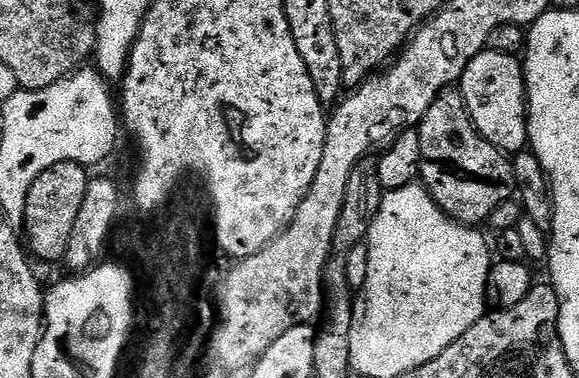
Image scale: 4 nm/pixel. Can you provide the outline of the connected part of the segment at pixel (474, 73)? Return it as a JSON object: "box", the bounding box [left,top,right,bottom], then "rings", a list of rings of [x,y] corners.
{"box":[460,49,527,155],"rings":[[[483,49],[472,63],[468,63],[460,88],[476,131],[480,131],[492,147],[507,155],[521,153],[527,148],[526,75],[523,62],[517,56]]]}

